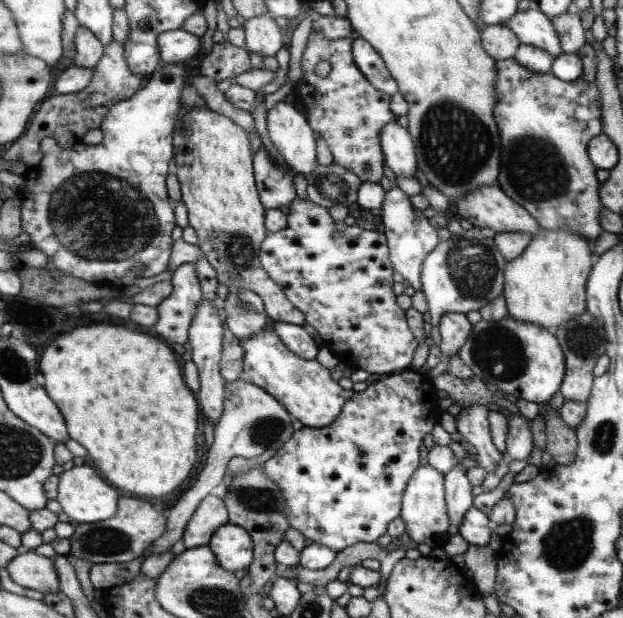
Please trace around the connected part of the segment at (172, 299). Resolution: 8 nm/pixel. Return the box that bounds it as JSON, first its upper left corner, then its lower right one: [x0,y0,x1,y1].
[152,262,203,345]

